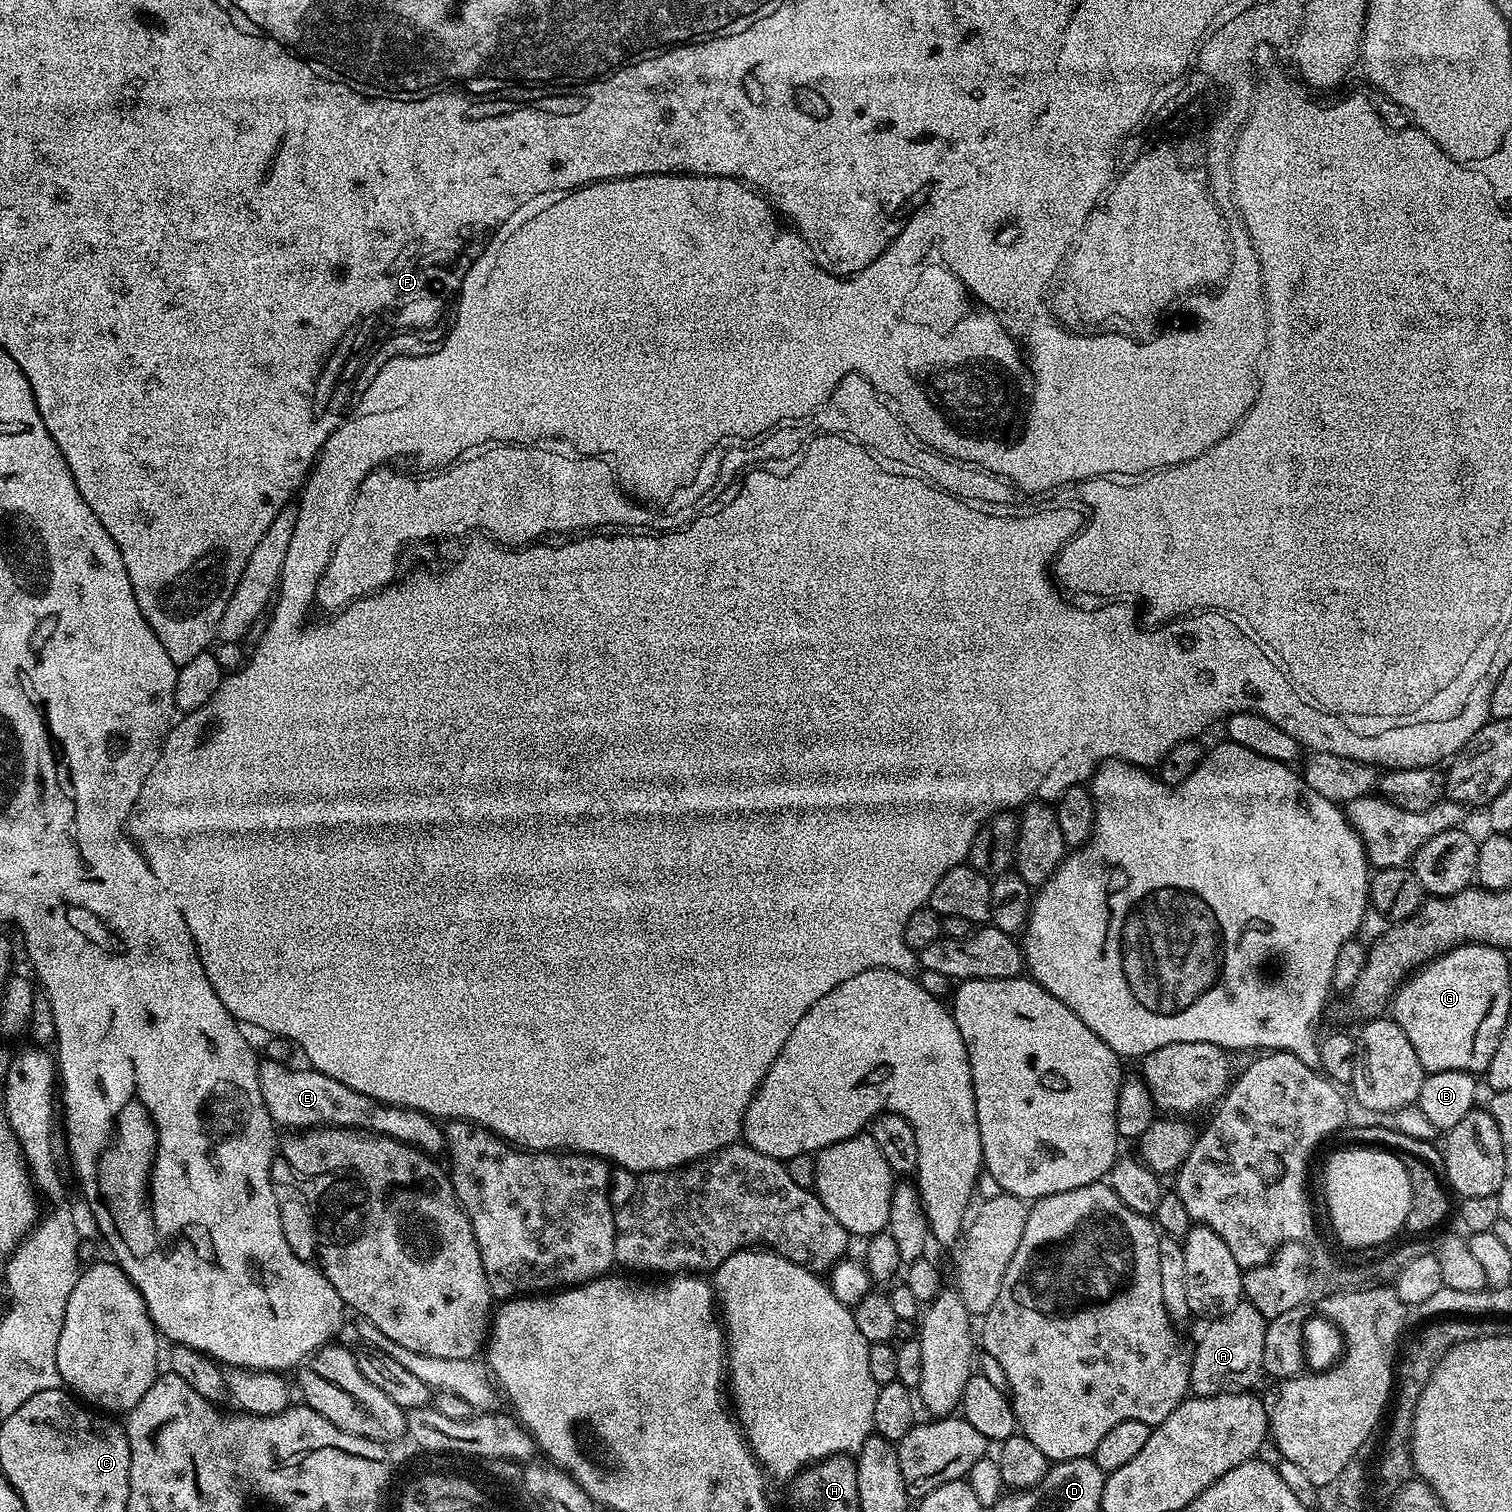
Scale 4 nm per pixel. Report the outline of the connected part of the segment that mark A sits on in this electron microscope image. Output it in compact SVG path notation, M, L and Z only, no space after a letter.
M1241 1302L1234 1306L1234 1310L1230 1310L1230 1314L1217 1316L1209 1324L1212 1325L1201 1334L1200 1341L1196 1344L1196 1352L1194 1348L1190 1356L1191 1391L1198 1396L1217 1396L1223 1392L1242 1392L1251 1389L1253 1387L1251 1384L1262 1376L1262 1342L1268 1329L1264 1316L1258 1314L1258 1310L1254 1310L1252 1304Z

